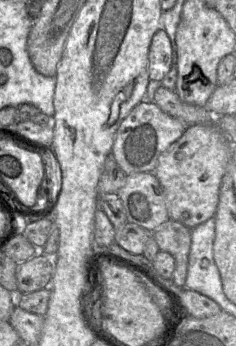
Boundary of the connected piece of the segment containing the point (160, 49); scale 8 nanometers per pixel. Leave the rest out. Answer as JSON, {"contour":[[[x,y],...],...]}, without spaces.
{"contour":[[[161,28],[153,36],[148,53],[148,76],[161,82],[172,64],[172,48],[167,33]]]}

